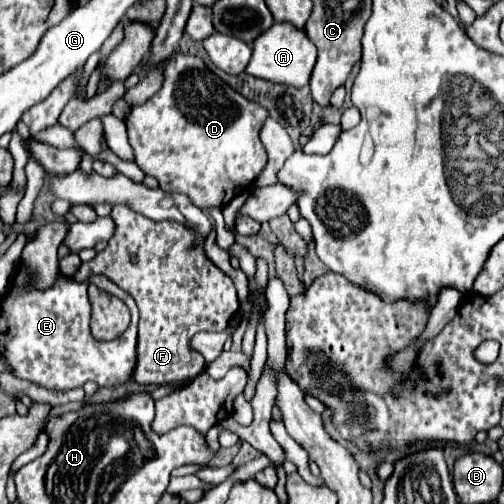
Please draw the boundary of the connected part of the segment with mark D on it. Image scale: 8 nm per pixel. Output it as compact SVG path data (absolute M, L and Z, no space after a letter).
M173 58L167 64L163 88L151 96L149 102L133 106L125 120L125 126L129 144L135 150L137 166L145 174L157 176L161 190L187 194L195 206L209 210L227 206L263 172L267 164L267 150L259 140L259 128L267 116L267 110L235 92L229 84L215 76L201 58Z

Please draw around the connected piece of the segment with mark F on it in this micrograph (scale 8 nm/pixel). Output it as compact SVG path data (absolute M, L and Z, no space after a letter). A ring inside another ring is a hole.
M115 205L110 213L115 223L115 234L109 240L109 246L97 254L91 262L81 264L81 268L71 276L75 282L85 282L93 274L103 274L111 282L115 282L121 290L129 292L139 306L139 338L137 338L137 364L131 380L137 384L179 384L185 378L197 376L205 358L191 348L191 338L197 332L223 332L231 318L235 318L239 310L237 290L231 278L219 270L205 254L205 236L193 232L191 228L165 220L155 222L139 212L133 212L128 205ZM131 256L137 256L137 264L131 262Z

